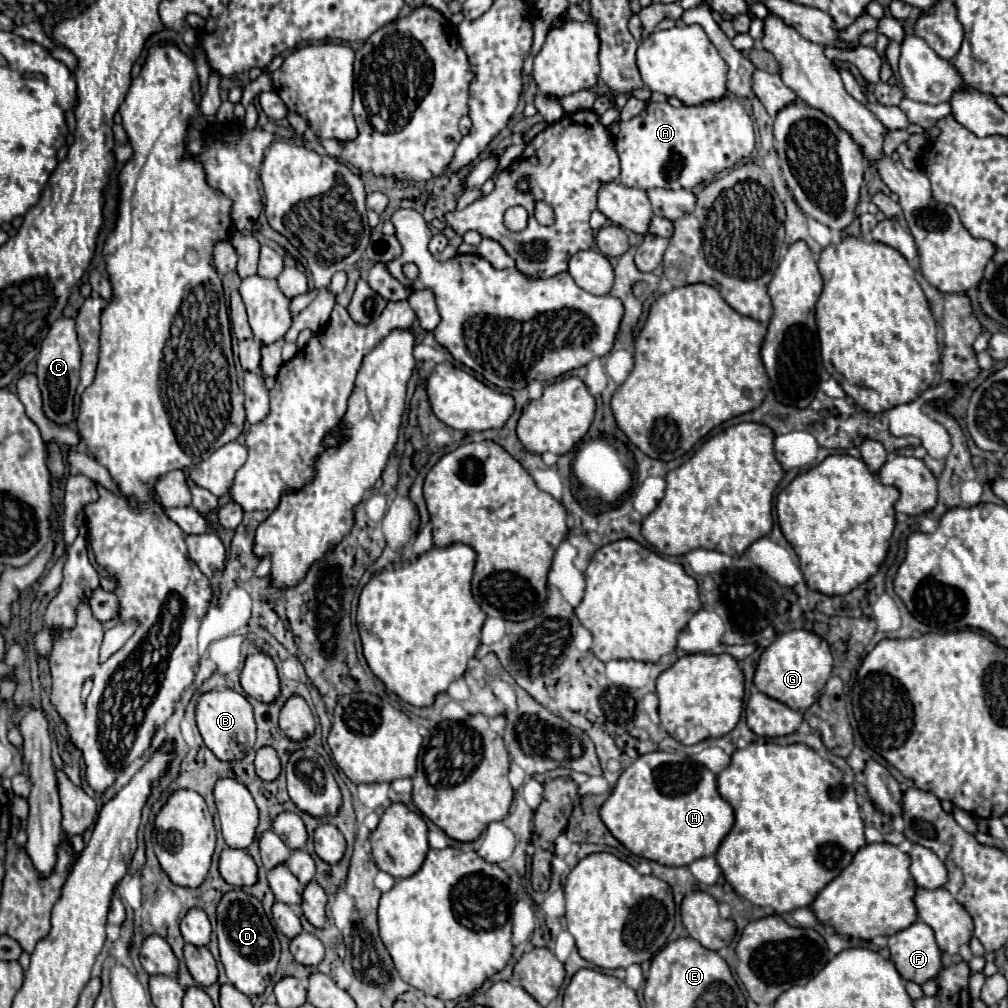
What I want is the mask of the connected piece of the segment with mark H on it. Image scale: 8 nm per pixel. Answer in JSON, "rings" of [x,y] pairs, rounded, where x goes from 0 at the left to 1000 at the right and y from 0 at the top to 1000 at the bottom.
{"rings":[[[644,746],[634,750],[624,762],[618,764],[604,792],[594,802],[596,813],[602,823],[628,847],[650,853],[660,859],[682,859],[691,851],[707,849],[715,833],[727,819],[727,802],[711,786],[711,772],[697,758],[688,756],[682,748],[676,750],[674,770],[674,748],[672,746]]]}

